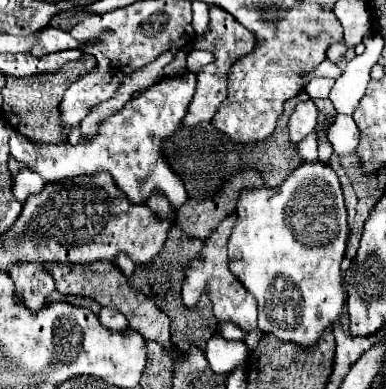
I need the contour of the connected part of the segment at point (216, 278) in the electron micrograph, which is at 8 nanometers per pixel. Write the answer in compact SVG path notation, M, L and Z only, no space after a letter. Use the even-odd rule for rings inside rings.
M234 215L226 217L216 227L216 231L206 239L202 259L196 259L186 269L186 281L184 281L184 287L182 287L182 299L184 299L184 303L188 303L188 307L192 307L192 305L198 303L200 295L204 293L204 289L208 289L208 297L212 301L214 315L216 315L218 321L232 321L240 329L252 331L252 329L256 329L256 315L258 315L256 299L252 295L248 295L248 291L242 287L242 283L230 273L228 257L226 257L226 243L228 243L228 237L230 237L234 221L236 221Z

